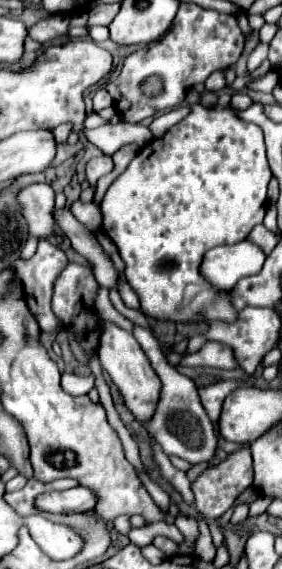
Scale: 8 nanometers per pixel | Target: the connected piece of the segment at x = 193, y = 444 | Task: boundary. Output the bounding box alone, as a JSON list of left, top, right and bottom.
[132,324,216,464]

